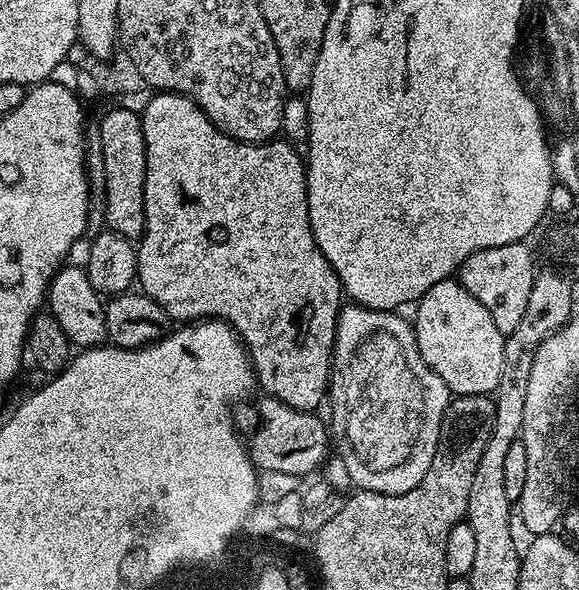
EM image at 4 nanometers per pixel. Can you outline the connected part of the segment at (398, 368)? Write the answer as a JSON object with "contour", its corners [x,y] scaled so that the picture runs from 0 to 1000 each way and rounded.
{"contour":[[[598,515],[584,529],[584,561],[577,564],[566,688],[577,693],[579,712],[591,715],[591,737],[585,742],[582,737],[580,749],[591,754],[587,775],[599,788],[610,822],[646,837],[696,837],[732,814],[732,800],[739,800],[753,773],[763,708],[781,680],[767,644],[732,617],[710,541],[691,534],[672,525]]]}

